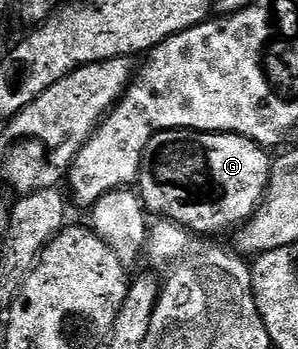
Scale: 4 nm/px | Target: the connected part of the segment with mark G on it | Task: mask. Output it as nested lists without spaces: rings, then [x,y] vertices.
[[[159,131],[143,147],[135,182],[141,204],[150,214],[162,213],[169,217],[165,219],[197,235],[236,226],[257,208],[269,185],[271,157],[265,153],[262,146],[238,133]]]

